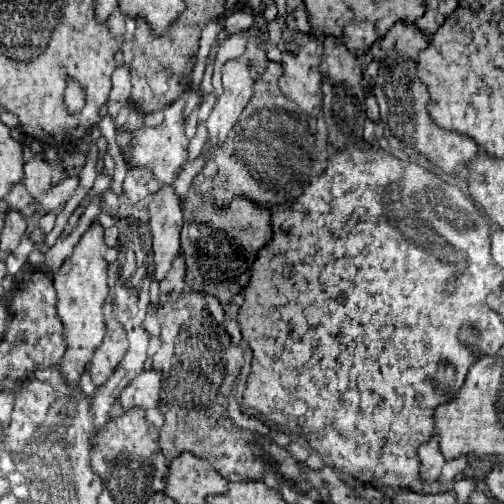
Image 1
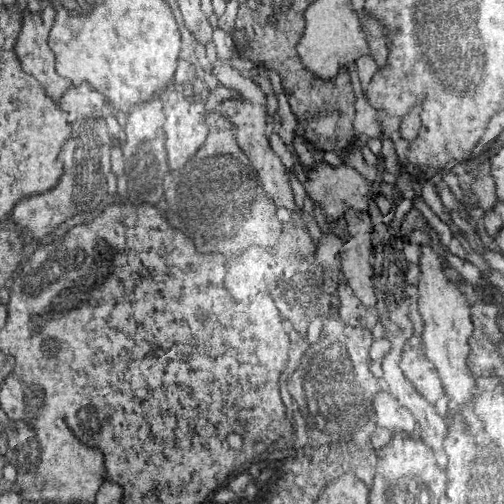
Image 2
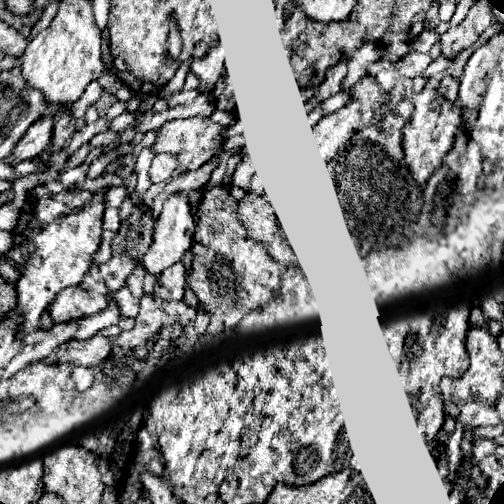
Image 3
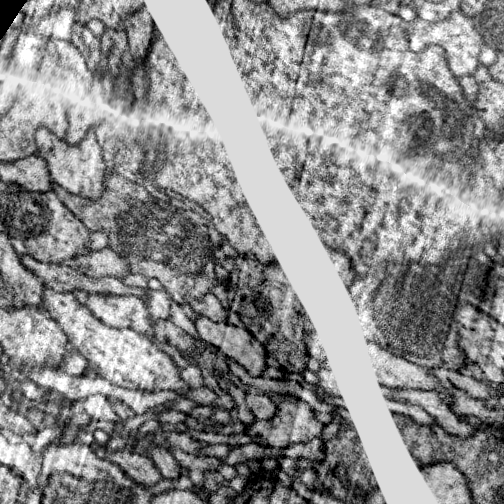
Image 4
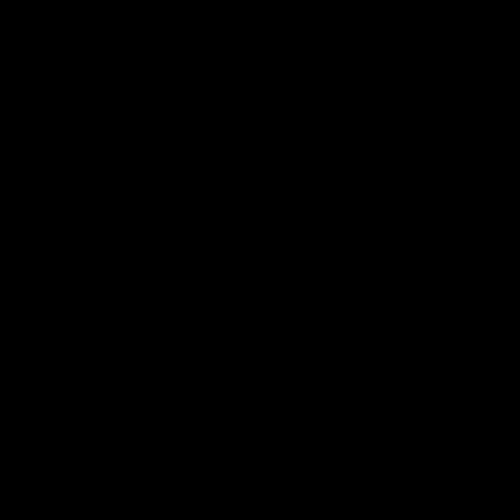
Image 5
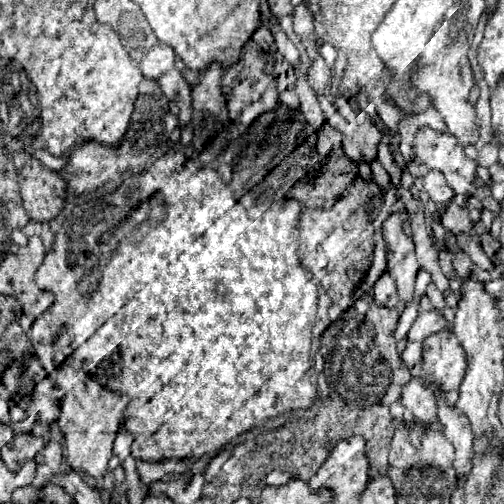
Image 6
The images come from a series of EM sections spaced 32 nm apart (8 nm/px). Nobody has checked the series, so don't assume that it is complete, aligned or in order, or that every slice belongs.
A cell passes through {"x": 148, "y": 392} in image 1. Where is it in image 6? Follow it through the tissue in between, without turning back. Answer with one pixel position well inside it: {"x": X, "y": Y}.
{"x": 418, "y": 399}

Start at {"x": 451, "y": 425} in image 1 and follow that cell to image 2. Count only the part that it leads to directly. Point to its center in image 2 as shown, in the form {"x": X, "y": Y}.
{"x": 52, "y": 465}

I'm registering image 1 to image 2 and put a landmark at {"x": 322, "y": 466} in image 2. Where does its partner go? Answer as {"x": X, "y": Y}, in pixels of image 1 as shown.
{"x": 214, "y": 442}

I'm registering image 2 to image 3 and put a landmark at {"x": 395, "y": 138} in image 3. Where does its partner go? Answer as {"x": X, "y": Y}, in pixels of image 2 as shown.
{"x": 212, "y": 142}

